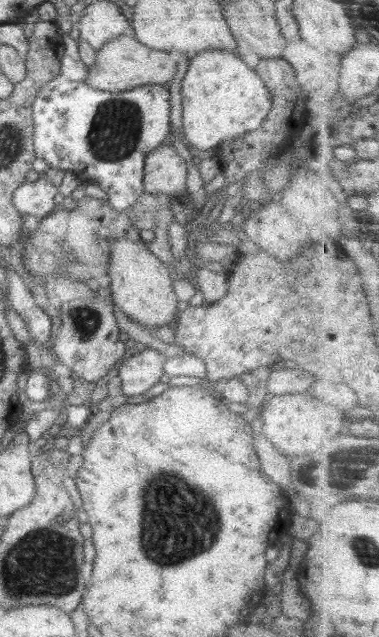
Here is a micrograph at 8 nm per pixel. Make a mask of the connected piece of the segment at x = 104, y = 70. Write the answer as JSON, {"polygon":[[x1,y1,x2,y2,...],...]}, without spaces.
{"polygon":[[121,35,108,40,96,51,95,66,88,68,86,83,105,92,120,93,146,84,165,85,177,72,177,63,168,51,149,48,133,36]]}

